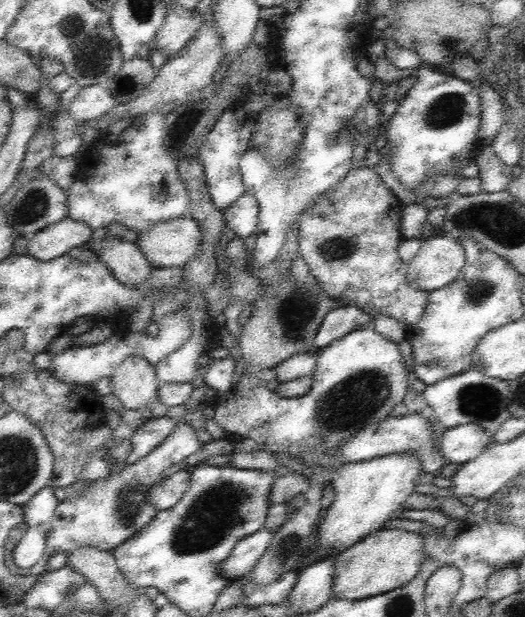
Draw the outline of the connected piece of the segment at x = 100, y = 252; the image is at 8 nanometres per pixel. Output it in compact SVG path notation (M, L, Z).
M105 236L91 248L121 284L139 286L151 276L153 267L136 243Z

